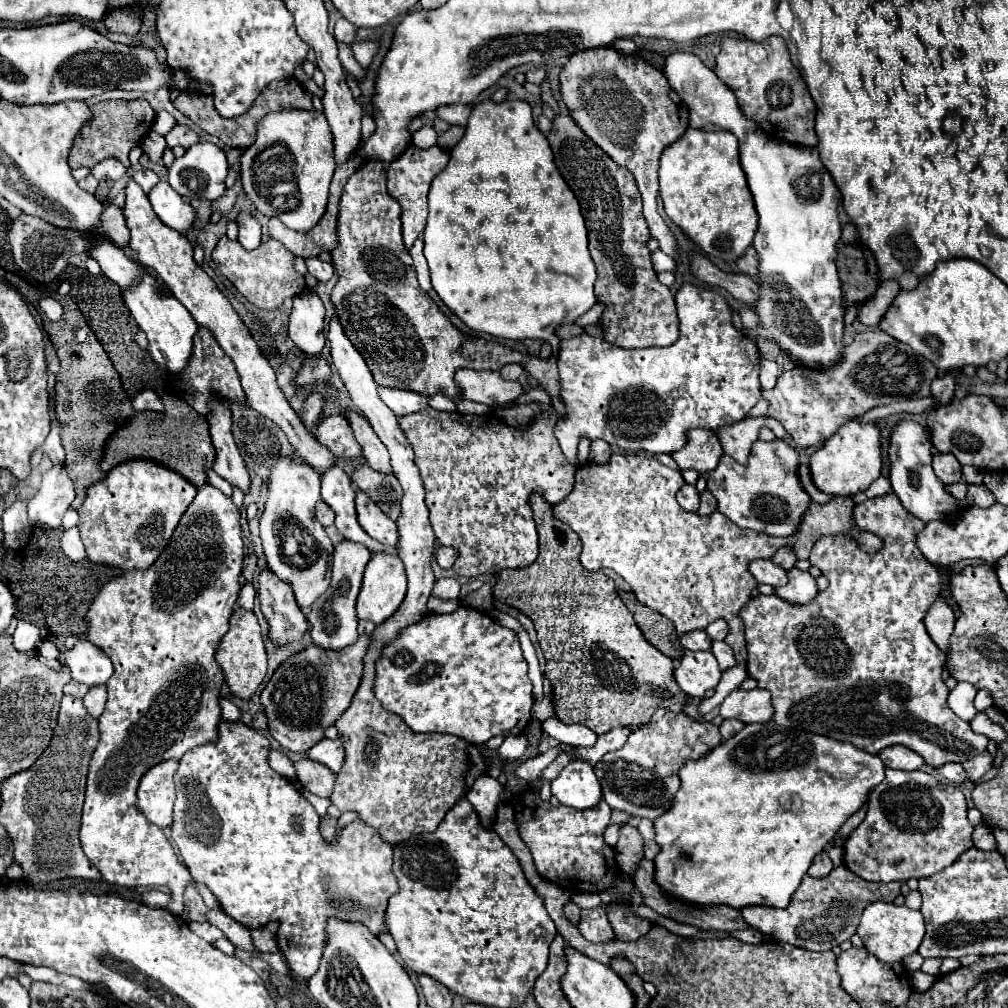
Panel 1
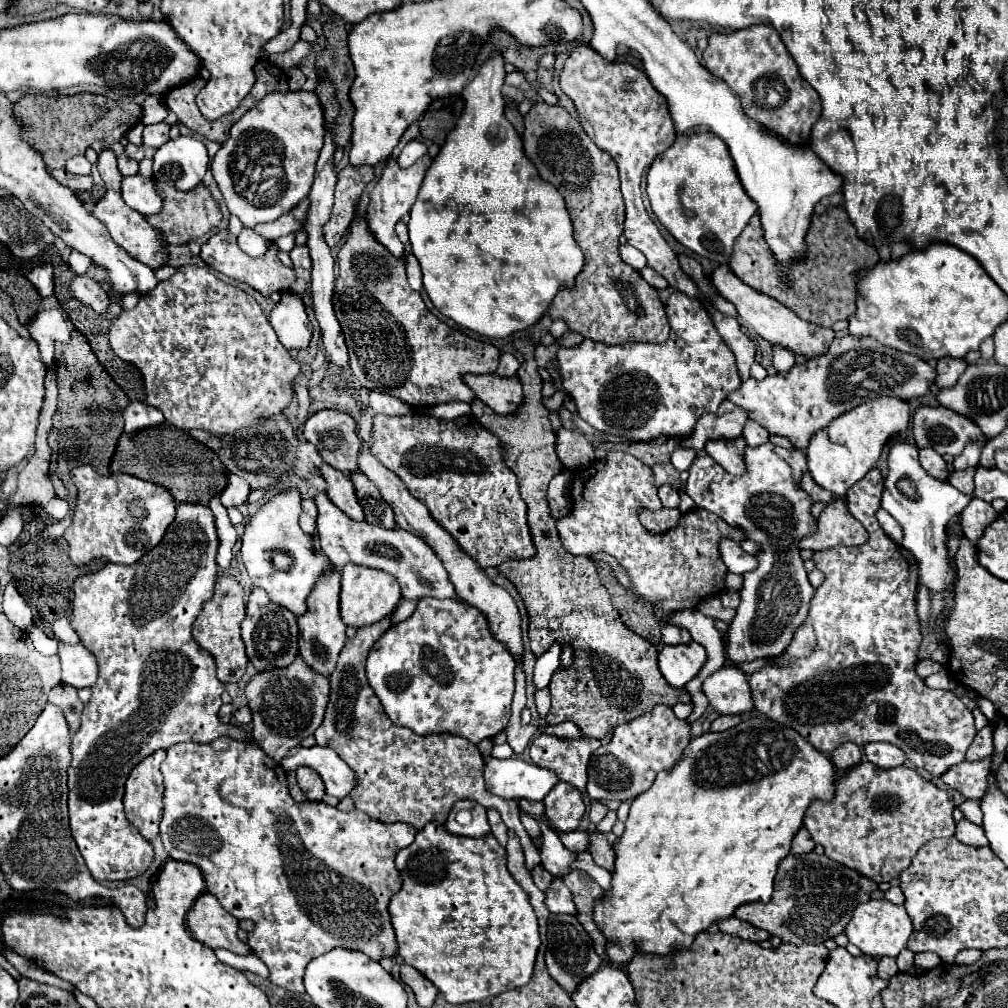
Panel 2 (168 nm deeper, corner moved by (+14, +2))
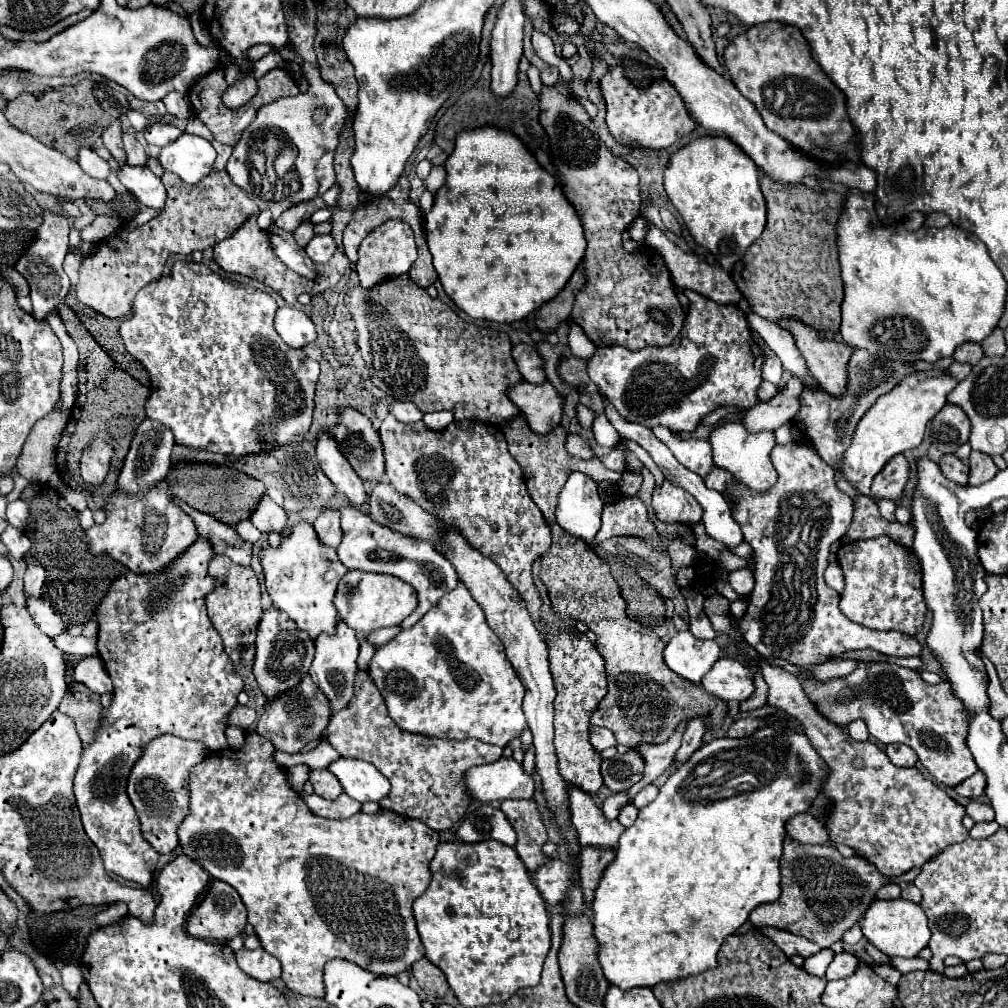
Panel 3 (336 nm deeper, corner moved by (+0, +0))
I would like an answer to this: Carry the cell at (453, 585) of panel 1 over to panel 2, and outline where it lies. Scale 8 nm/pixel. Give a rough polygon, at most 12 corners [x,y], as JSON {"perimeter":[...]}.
{"perimeter":[[402,599],[394,625],[410,617],[420,599]]}

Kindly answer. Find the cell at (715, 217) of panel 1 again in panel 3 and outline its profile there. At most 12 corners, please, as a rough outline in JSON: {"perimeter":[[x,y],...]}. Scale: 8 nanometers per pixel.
{"perimeter":[[692,139],[664,171],[688,233],[726,271],[764,231],[756,163]]}

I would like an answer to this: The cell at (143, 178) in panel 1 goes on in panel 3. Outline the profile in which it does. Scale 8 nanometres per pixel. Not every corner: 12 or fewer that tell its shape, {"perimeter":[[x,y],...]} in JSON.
{"perimeter":[[124,135],[128,165],[146,165],[144,147],[134,135]]}

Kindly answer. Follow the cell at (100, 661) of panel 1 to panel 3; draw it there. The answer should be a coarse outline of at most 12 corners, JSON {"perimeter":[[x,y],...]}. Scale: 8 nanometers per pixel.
{"perimeter":[[100,657],[74,667],[74,679],[98,695],[112,693],[112,679]]}

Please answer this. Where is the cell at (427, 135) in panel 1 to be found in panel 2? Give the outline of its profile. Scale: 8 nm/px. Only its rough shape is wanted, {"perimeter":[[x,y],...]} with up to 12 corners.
{"perimeter":[[412,139],[400,153],[400,165],[410,167],[426,153],[426,143]]}

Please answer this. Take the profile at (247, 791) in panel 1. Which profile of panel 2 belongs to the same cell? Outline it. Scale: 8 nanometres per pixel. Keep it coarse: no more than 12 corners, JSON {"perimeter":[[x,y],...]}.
{"perimeter":[[258,745],[166,749],[160,837],[270,981],[396,955],[408,823],[296,803]]}

